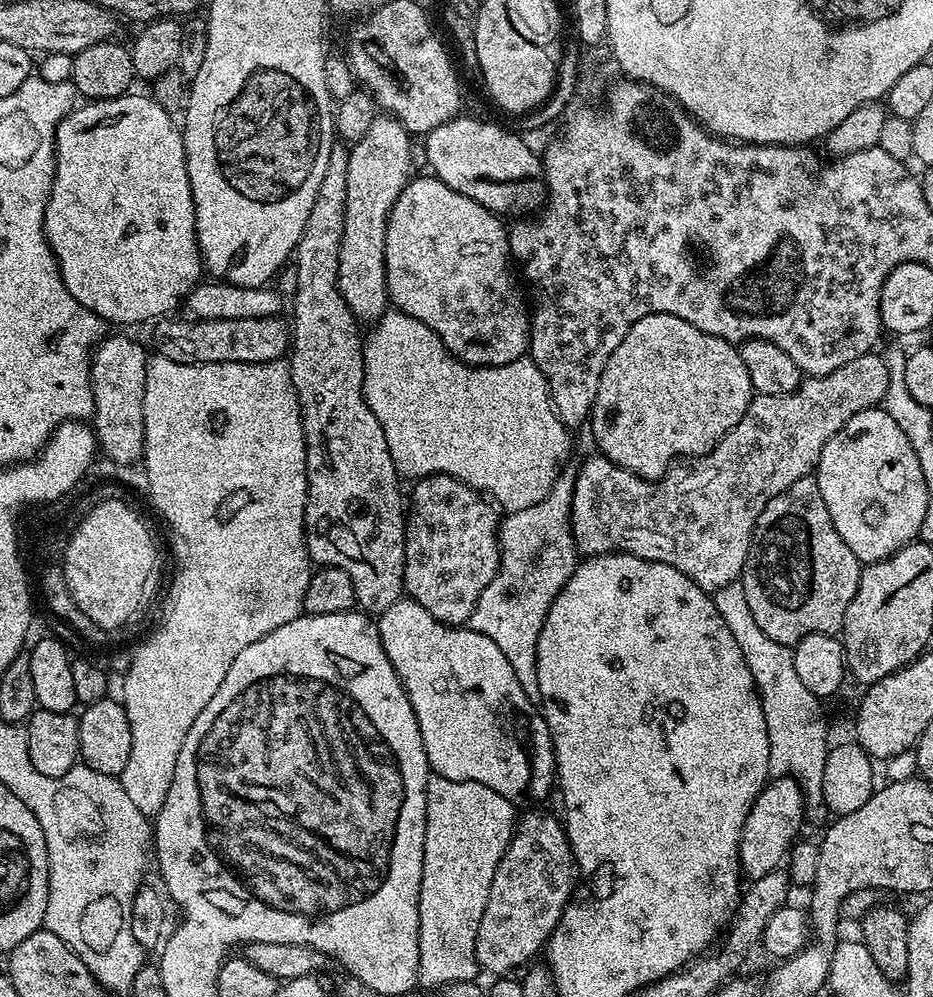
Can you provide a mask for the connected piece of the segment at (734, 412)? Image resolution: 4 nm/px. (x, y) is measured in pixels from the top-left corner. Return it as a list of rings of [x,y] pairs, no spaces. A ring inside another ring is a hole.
[[[665,312],[630,326],[606,362],[592,407],[590,427],[599,455],[646,480],[658,480],[681,458],[705,456],[746,414],[754,389],[735,343],[698,330],[690,322]]]

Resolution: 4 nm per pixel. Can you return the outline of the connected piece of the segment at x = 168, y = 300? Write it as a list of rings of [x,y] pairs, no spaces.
[[[125,94],[123,96],[115,96],[109,100],[93,100],[91,102],[81,103],[68,113],[68,117],[61,124],[56,126],[56,177],[52,180],[52,193],[48,196],[48,204],[44,208],[44,237],[48,240],[48,245],[52,248],[52,253],[56,256],[56,265],[60,267],[60,277],[64,280],[66,290],[70,290],[70,294],[82,306],[86,306],[94,314],[98,314],[109,325],[112,324],[140,324],[143,320],[149,322],[155,321],[157,318],[164,318],[169,315],[168,312],[176,303],[183,301],[188,293],[201,283],[202,276],[202,257],[200,255],[200,247],[196,241],[196,215],[194,214],[194,202],[192,201],[192,191],[190,190],[190,178],[186,170],[186,154],[184,152],[184,138],[181,129],[172,121],[173,117],[166,111],[161,104],[156,103],[151,95],[132,96],[133,94]]]

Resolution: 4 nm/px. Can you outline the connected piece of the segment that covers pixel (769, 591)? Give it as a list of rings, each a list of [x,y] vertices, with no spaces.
[[[811,475],[803,476],[794,482],[794,486],[782,490],[782,494],[774,497],[766,510],[762,510],[752,536],[748,561],[744,564],[742,583],[750,614],[754,614],[754,622],[762,626],[762,634],[774,638],[779,644],[795,646],[810,634],[836,634],[843,629],[846,610],[858,590],[861,571],[862,562],[854,550],[846,546],[842,534],[838,534],[830,510],[826,510],[826,498],[822,498],[815,475]]]

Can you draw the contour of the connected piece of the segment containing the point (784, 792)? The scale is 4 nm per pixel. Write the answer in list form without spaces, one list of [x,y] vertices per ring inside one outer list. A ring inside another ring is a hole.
[[[777,777],[766,784],[752,803],[751,813],[743,824],[740,835],[739,856],[741,871],[755,880],[777,869],[792,848],[800,826],[804,824],[804,793],[791,777]]]

